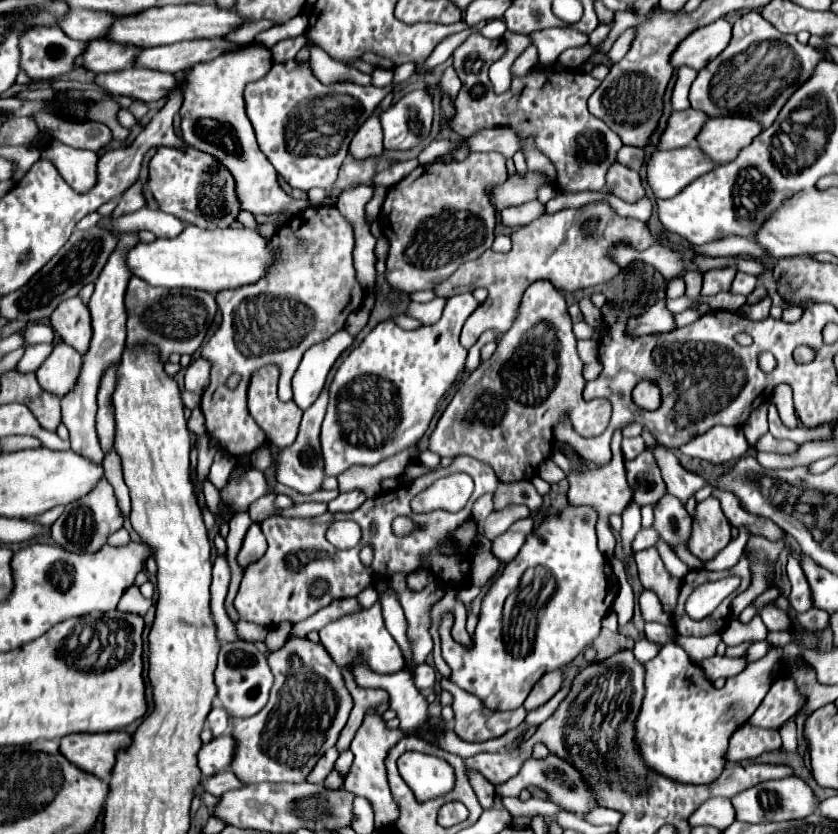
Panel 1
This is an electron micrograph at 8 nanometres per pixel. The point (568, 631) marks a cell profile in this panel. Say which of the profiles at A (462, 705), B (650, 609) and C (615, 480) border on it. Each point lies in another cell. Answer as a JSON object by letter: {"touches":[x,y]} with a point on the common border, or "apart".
{"A":{"touches":[480,698]},"B":"apart","C":{"touches":[594,526]}}

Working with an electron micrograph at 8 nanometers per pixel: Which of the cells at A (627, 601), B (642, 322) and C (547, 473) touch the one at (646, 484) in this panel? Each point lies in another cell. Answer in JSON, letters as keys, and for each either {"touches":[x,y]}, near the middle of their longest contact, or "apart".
{"A":"apart","B":"apart","C":"apart"}

